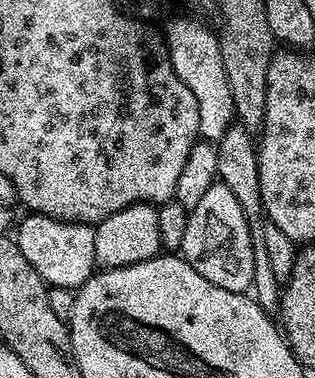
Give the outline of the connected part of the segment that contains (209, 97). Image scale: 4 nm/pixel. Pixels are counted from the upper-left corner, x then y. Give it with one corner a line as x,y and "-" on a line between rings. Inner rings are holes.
195,17
175,19
165,30
167,52
173,61
173,69
185,85
189,85
189,93
197,97
197,117
199,118
199,134
204,140
218,141
236,122
233,93
230,91
229,77
226,76
225,62
222,61
219,36
210,31
206,22

